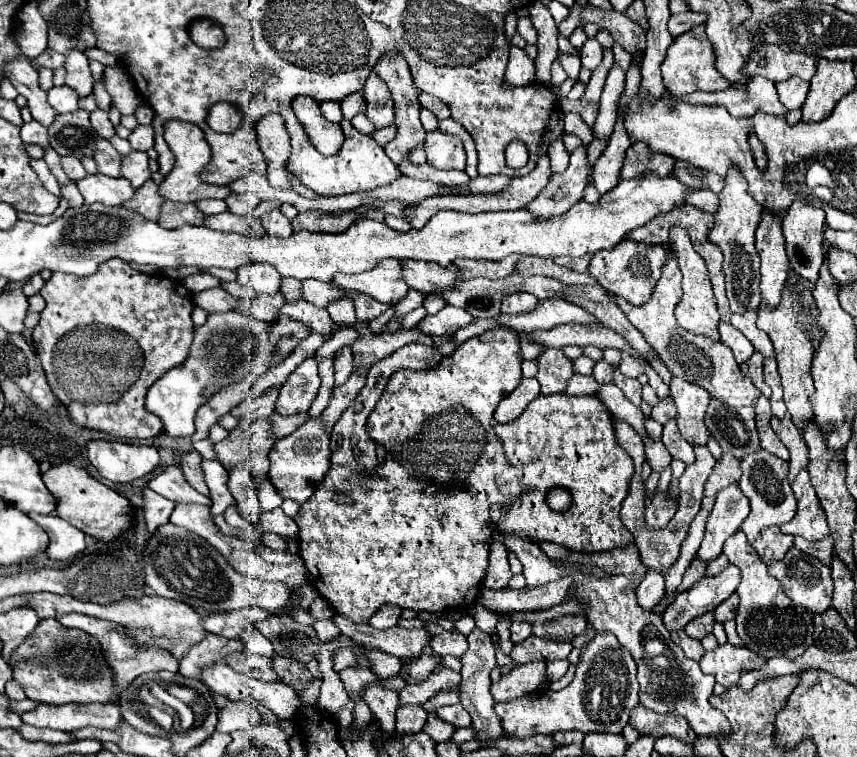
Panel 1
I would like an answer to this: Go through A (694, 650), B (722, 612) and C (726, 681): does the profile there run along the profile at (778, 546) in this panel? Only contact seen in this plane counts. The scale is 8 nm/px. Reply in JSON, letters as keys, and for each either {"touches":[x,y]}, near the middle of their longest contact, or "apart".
{"A":"apart","B":"apart","C":"apart"}

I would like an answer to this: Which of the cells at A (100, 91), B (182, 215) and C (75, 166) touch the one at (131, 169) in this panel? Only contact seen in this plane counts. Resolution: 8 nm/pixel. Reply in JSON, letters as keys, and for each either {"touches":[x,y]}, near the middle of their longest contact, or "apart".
{"A":"apart","B":"apart","C":"apart"}

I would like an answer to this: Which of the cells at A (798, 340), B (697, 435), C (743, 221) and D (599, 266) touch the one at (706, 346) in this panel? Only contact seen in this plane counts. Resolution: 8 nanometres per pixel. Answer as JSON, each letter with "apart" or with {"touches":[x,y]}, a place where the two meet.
{"A":"apart","B":{"touches":[694,384]},"C":"apart","D":{"touches":[631,302]}}

